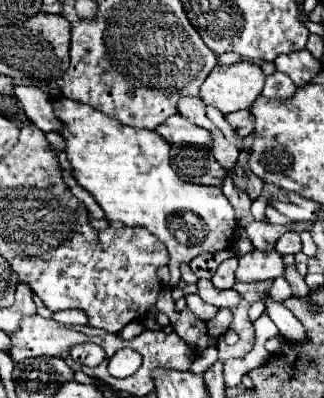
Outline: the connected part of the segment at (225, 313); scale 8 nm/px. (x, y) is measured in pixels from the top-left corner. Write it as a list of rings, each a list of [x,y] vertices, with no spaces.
[[[220,308],[216,316],[206,322],[208,335],[217,339],[223,332],[227,331],[232,318],[232,312],[229,308]]]

